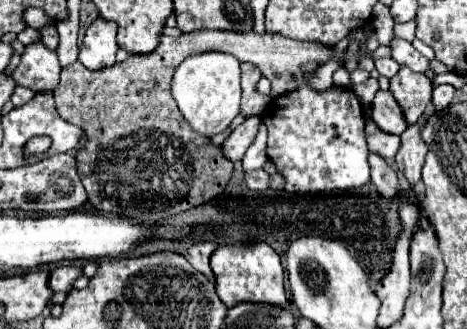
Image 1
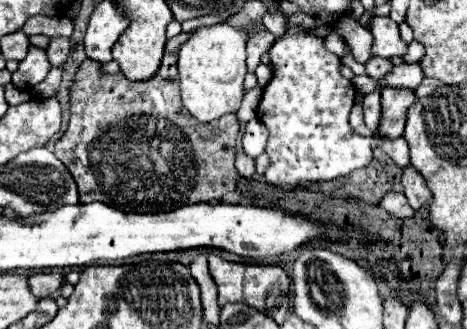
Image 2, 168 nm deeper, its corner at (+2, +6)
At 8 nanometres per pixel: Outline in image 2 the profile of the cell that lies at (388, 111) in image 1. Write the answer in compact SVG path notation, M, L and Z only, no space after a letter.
M370 92L362 100L364 110L364 122L366 126L376 134L376 124L380 124L380 92Z

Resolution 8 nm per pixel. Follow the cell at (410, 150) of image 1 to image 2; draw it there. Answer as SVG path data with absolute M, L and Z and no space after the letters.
M412 166L404 168L402 184L404 184L404 194L414 210L420 210L422 206L426 206L432 200L432 192L424 184L424 178Z

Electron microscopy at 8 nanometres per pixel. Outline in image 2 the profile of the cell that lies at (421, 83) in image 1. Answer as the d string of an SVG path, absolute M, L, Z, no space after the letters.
M384 88L382 90L382 118L380 118L380 128L378 136L382 138L400 138L404 130L404 120L410 104L416 100L412 96L412 90L394 90L394 88Z

